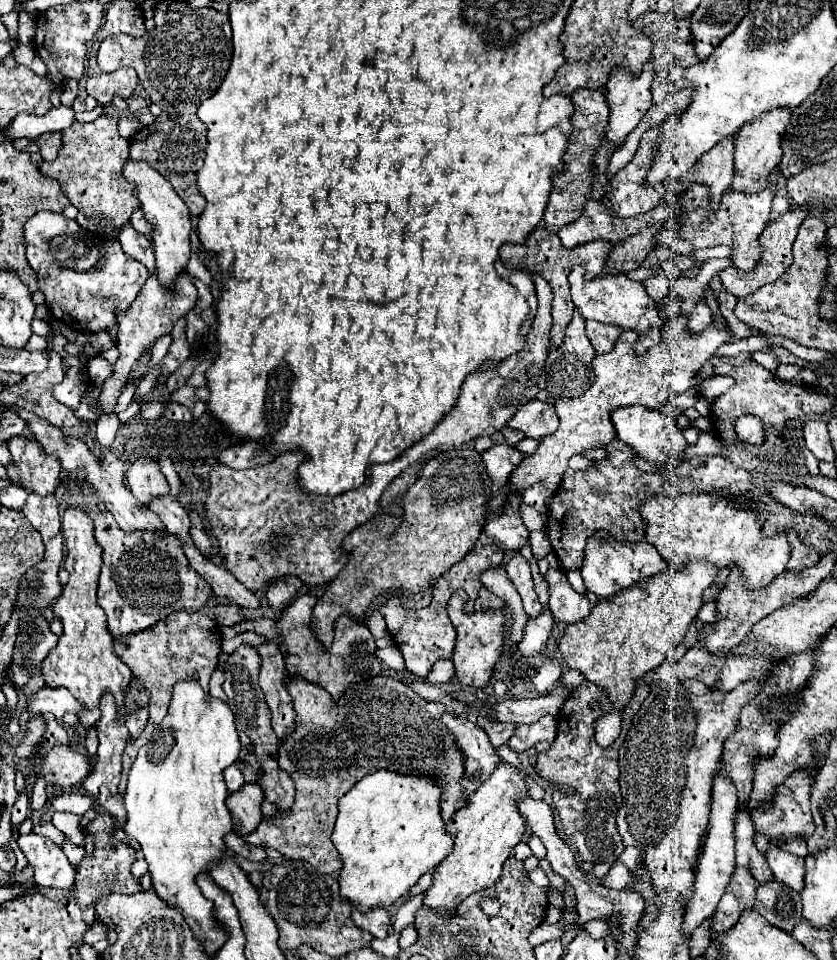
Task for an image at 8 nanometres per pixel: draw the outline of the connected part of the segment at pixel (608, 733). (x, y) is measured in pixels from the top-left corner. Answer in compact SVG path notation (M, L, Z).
M693 559L681 571L667 569L659 575L643 579L611 599L599 599L587 619L573 623L559 639L559 651L567 667L579 669L587 681L603 687L615 709L595 721L595 739L601 747L609 747L621 731L621 707L631 699L635 681L663 661L676 663L681 659L677 645L683 641L691 621L701 609L703 591L715 581L719 567Z

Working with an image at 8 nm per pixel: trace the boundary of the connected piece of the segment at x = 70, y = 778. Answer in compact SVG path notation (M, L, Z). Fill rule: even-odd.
M57 745L49 751L41 767L43 767L43 775L51 785L73 787L93 771L95 763L91 757L85 757L69 747Z

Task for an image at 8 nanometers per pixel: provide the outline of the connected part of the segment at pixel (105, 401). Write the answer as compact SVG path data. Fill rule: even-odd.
M153 271L147 279L147 283L143 285L143 289L139 291L137 299L117 315L117 321L119 321L119 335L117 335L117 347L121 351L117 363L115 363L115 371L113 375L105 381L103 385L103 391L101 391L101 397L97 399L97 405L103 409L103 413L111 413L115 403L117 403L117 397L119 397L119 389L121 385L127 381L129 377L129 371L133 367L133 363L139 359L139 355L143 355L143 351L151 349L153 343L161 337L161 335L167 335L171 333L173 325L177 323L179 317L187 315L193 305L197 303L197 289L193 285L195 277L189 275L187 271L179 273L175 277L175 283L173 287L163 287L157 279L157 273Z

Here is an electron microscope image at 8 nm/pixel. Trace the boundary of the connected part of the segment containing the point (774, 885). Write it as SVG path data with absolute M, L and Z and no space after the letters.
M771 879L757 885L753 905L771 925L791 933L795 923L801 919L801 895L791 887Z

